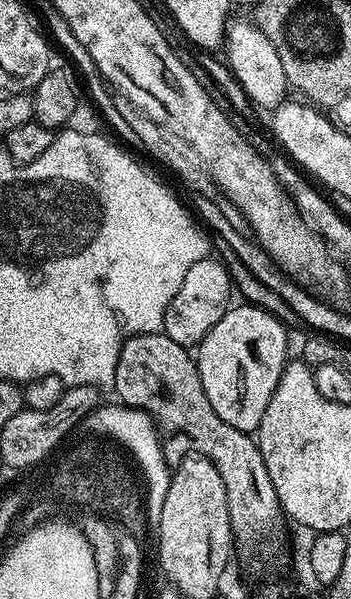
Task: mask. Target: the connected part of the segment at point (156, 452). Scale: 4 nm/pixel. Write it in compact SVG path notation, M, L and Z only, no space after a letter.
M120 403L113 405L99 405L84 418L86 423L91 423L95 431L107 431L107 435L119 435L127 445L117 445L127 459L137 459L143 463L143 471L147 471L147 479L151 479L151 515L147 509L147 519L139 511L139 547L147 547L147 534L150 527L158 526L161 517L161 508L165 501L165 495L168 493L168 481L170 479L170 466L164 461L162 446L158 440L158 432L147 415L135 407L125 407Z

